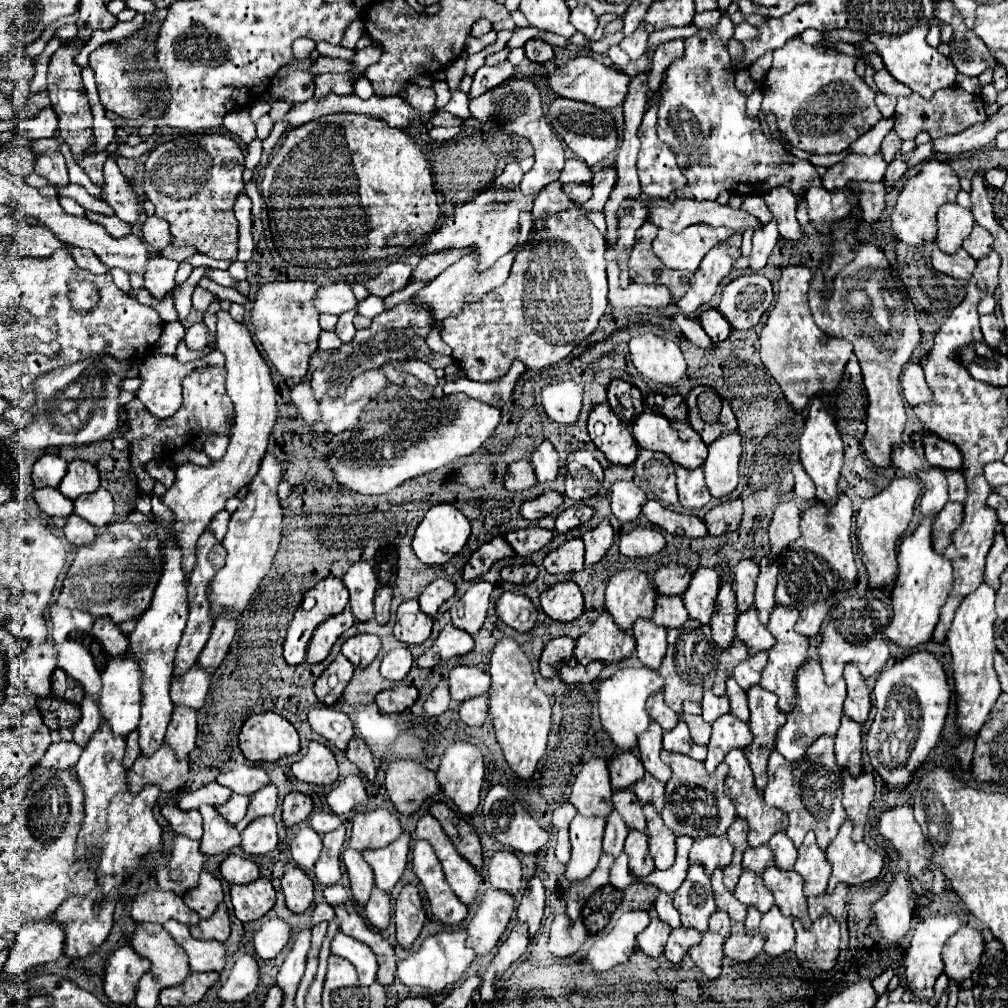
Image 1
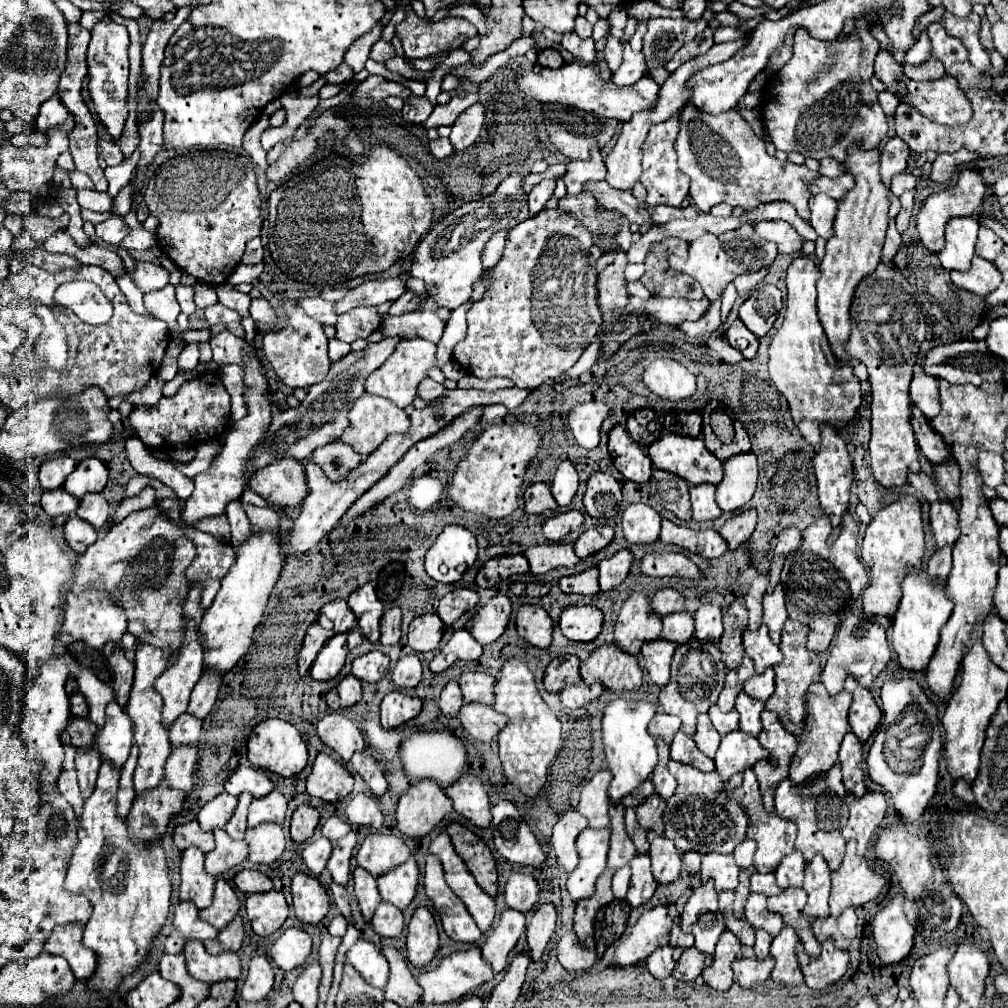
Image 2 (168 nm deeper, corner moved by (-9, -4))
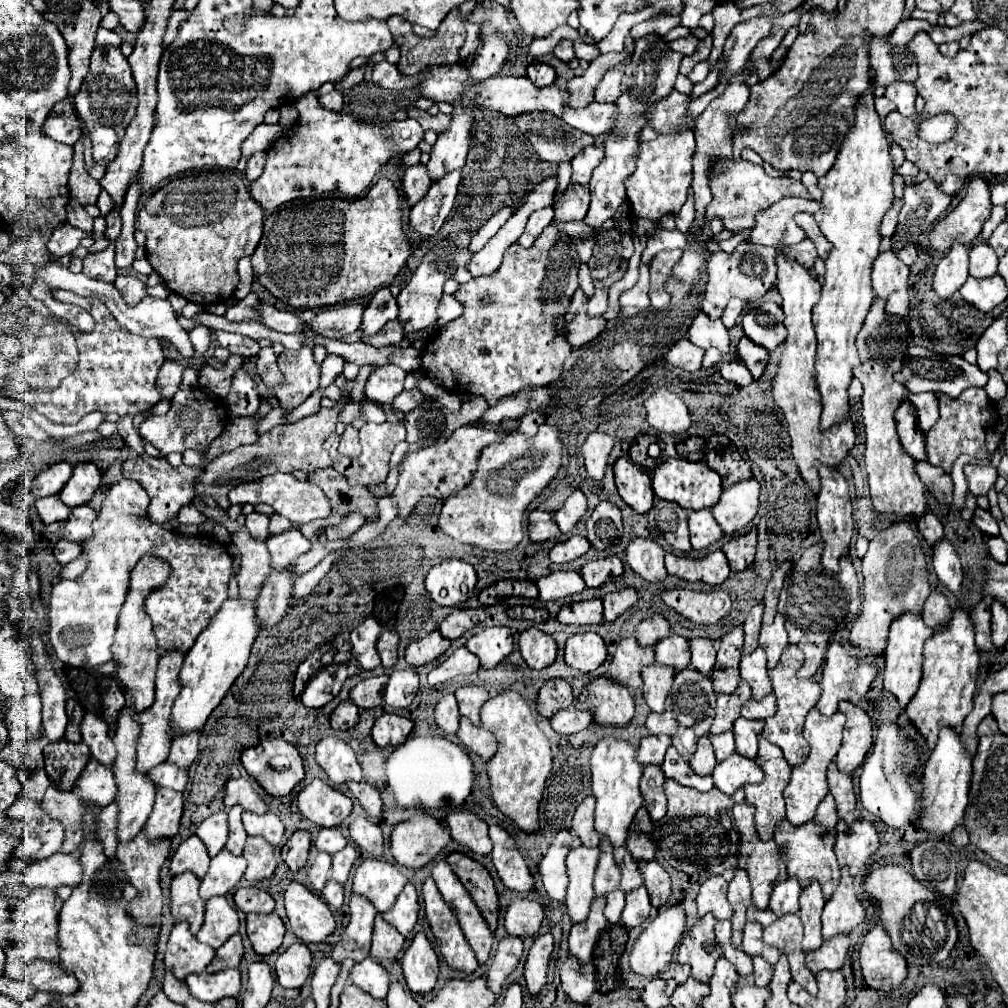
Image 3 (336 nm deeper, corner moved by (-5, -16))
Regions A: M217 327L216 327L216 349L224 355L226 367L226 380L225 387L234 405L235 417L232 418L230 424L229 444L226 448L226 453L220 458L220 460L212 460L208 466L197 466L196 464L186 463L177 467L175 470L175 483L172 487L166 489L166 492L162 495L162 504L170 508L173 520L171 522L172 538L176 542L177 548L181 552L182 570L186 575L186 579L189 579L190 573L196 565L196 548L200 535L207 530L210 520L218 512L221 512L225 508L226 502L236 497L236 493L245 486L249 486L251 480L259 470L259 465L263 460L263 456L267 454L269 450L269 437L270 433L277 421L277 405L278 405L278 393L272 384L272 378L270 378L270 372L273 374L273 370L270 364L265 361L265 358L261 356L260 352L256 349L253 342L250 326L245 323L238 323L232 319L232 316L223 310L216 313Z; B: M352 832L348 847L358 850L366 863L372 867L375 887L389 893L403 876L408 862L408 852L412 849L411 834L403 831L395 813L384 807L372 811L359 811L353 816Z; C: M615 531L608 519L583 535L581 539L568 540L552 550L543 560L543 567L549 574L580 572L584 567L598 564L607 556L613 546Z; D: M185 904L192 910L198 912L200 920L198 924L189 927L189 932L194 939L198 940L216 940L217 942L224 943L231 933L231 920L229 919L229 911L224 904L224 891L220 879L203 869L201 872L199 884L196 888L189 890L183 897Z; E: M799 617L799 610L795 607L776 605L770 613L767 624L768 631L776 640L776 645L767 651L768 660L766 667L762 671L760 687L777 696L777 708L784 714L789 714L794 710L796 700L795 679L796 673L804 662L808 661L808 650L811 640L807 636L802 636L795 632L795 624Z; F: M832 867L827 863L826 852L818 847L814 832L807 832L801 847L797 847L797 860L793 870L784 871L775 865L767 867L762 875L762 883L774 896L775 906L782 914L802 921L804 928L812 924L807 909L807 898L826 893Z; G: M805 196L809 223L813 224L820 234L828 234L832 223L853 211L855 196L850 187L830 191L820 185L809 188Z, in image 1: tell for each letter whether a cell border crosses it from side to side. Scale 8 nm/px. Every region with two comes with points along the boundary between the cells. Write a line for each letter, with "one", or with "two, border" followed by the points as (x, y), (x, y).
A: one
B: two, border (402, 830), (398, 837), (383, 847), (365, 849), (361, 853)
C: two, border (581, 538), (584, 545), (583, 564), (585, 566)
D: two, border (223, 901), (208, 917), (201, 919)
E: one
F: two, border (793, 870), (802, 878), (802, 893), (806, 899)
G: one

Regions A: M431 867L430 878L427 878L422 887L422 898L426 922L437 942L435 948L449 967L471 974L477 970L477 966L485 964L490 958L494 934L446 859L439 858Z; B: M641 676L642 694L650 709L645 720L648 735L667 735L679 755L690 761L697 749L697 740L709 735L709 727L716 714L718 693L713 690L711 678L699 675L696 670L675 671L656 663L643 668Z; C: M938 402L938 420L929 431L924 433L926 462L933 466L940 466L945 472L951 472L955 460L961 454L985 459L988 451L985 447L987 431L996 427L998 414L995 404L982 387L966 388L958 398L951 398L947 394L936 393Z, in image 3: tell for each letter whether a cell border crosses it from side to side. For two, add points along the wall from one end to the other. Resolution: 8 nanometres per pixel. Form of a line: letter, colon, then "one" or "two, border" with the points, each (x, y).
A: two, border (430, 877), (434, 881), (440, 896), (453, 912), (469, 949), (479, 964)
B: two, border (676, 671), (670, 692), (664, 701), (663, 710), (659, 712), (650, 711)
C: one

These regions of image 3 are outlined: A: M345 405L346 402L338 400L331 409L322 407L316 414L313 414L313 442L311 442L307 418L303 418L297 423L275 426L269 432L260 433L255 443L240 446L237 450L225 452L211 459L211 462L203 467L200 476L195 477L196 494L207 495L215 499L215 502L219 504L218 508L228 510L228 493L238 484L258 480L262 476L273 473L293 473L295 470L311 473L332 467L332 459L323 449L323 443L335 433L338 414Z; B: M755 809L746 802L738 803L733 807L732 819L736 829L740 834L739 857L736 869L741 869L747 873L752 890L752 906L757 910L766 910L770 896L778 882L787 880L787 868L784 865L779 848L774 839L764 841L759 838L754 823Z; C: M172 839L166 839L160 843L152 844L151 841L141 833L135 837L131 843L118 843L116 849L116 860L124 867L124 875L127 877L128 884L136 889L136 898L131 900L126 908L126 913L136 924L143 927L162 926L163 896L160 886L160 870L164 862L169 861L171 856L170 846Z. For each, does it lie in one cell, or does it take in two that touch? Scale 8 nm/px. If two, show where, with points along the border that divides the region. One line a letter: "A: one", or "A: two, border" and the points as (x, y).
A: one
B: one
C: one

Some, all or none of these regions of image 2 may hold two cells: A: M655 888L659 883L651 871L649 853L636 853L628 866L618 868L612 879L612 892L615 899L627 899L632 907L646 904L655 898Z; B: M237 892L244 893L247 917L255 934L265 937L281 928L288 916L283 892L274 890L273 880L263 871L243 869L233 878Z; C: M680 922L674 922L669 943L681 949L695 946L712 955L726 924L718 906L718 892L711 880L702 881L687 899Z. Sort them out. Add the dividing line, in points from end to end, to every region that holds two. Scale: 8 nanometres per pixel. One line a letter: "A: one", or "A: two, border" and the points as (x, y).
A: two, border (628, 864), (631, 875), (626, 898)
B: two, border (273, 889), (249, 892), (246, 895)
C: two, border (679, 922), (679, 926), (691, 935), (694, 944)

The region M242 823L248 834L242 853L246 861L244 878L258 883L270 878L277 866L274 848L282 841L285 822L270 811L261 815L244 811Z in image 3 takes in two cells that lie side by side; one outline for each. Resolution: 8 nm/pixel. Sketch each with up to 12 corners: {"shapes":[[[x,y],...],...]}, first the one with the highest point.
{"shapes":[[[244,811],[248,837],[267,840],[271,847],[282,841],[285,822],[273,812]],[[248,837],[242,855],[245,880],[258,883],[273,875],[275,849]]]}

